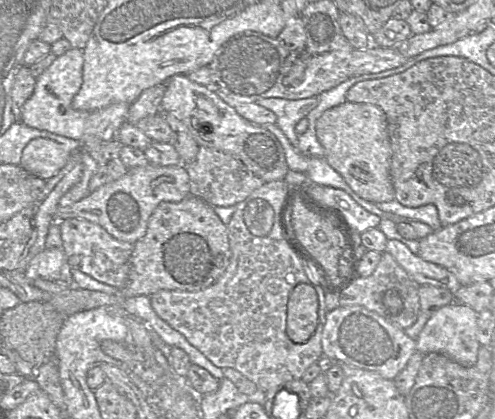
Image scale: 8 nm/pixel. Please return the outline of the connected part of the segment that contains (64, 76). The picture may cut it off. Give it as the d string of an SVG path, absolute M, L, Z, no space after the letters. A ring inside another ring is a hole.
M71 48L56 57L51 65L36 78L33 94L23 106L21 123L30 128L78 140L82 145L82 150L88 152L98 162L106 143L94 136L85 134L86 120L91 112L75 110L71 106L74 96L82 85L83 62L83 50L75 48Z

